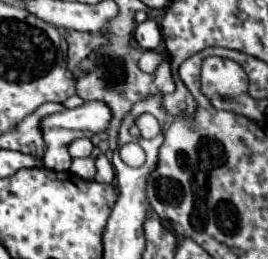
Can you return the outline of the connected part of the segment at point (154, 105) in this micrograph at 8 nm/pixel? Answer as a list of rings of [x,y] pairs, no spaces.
[[[153,93],[151,97],[147,97],[147,101],[139,101],[139,105],[133,105],[133,109],[131,109],[133,119],[137,119],[137,117],[143,115],[143,113],[151,113],[151,115],[155,115],[159,121],[163,119],[163,123],[165,123],[167,115],[165,115],[165,111],[163,111],[161,95],[159,95],[159,93]]]

